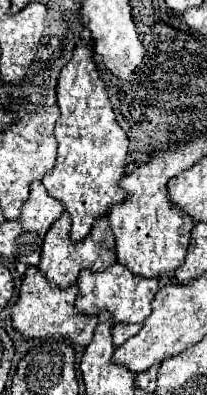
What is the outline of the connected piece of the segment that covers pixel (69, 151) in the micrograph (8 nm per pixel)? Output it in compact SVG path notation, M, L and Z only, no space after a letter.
M82 40L74 48L70 62L60 72L56 92L62 114L56 122L58 158L54 168L44 174L42 184L52 198L64 204L64 210L72 218L70 238L78 242L86 238L96 218L104 216L114 204L126 198L120 180L124 176L128 138L116 122L104 82L94 64L92 40Z

